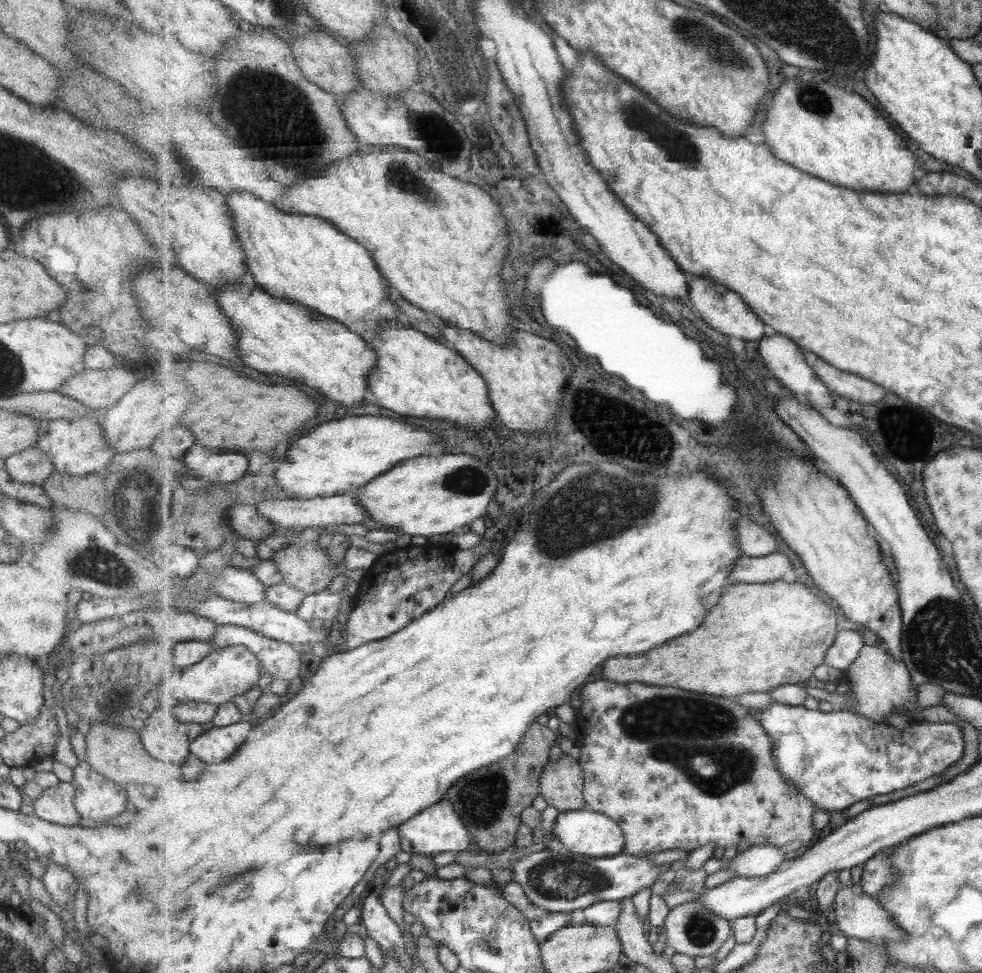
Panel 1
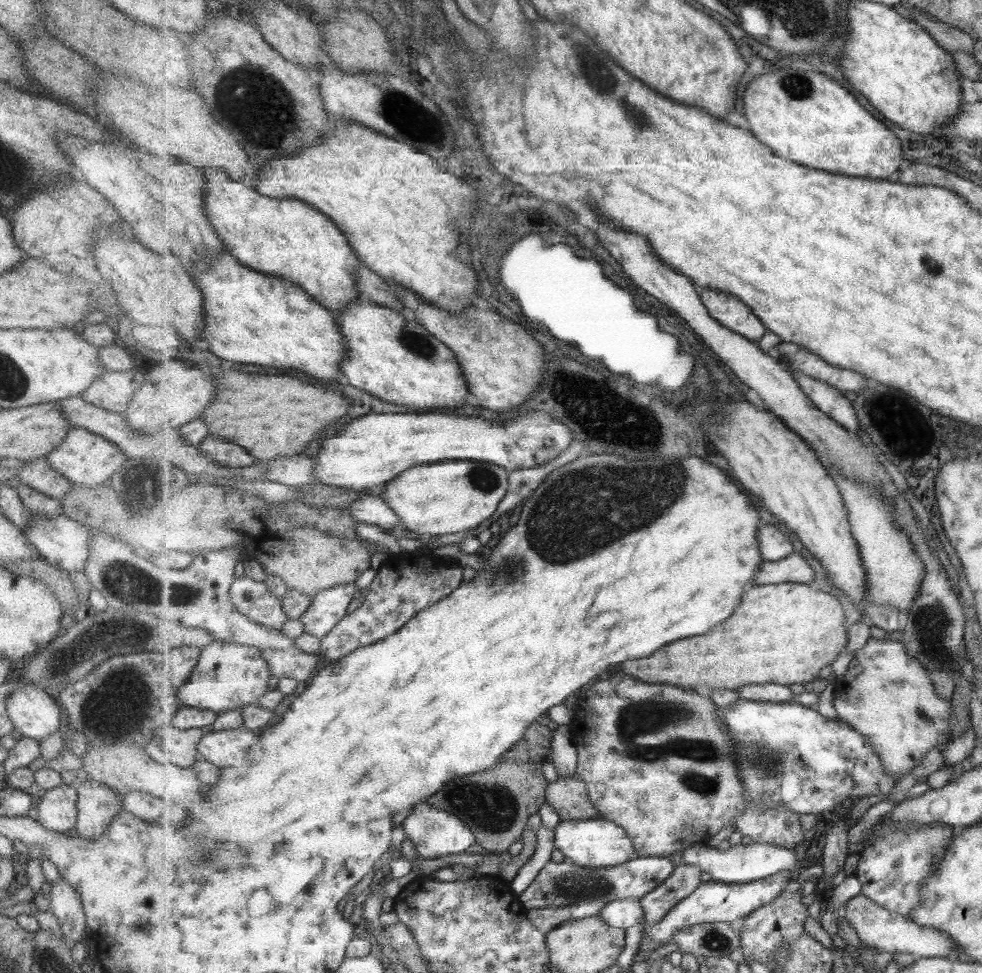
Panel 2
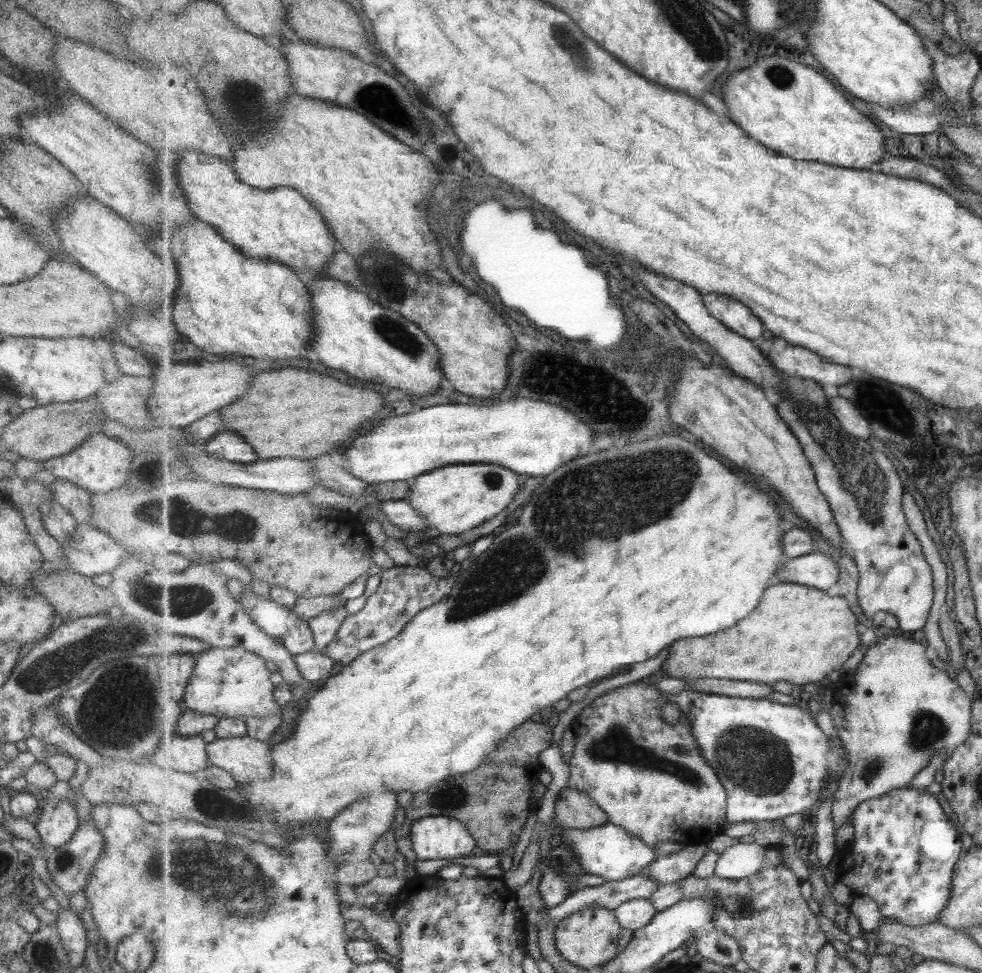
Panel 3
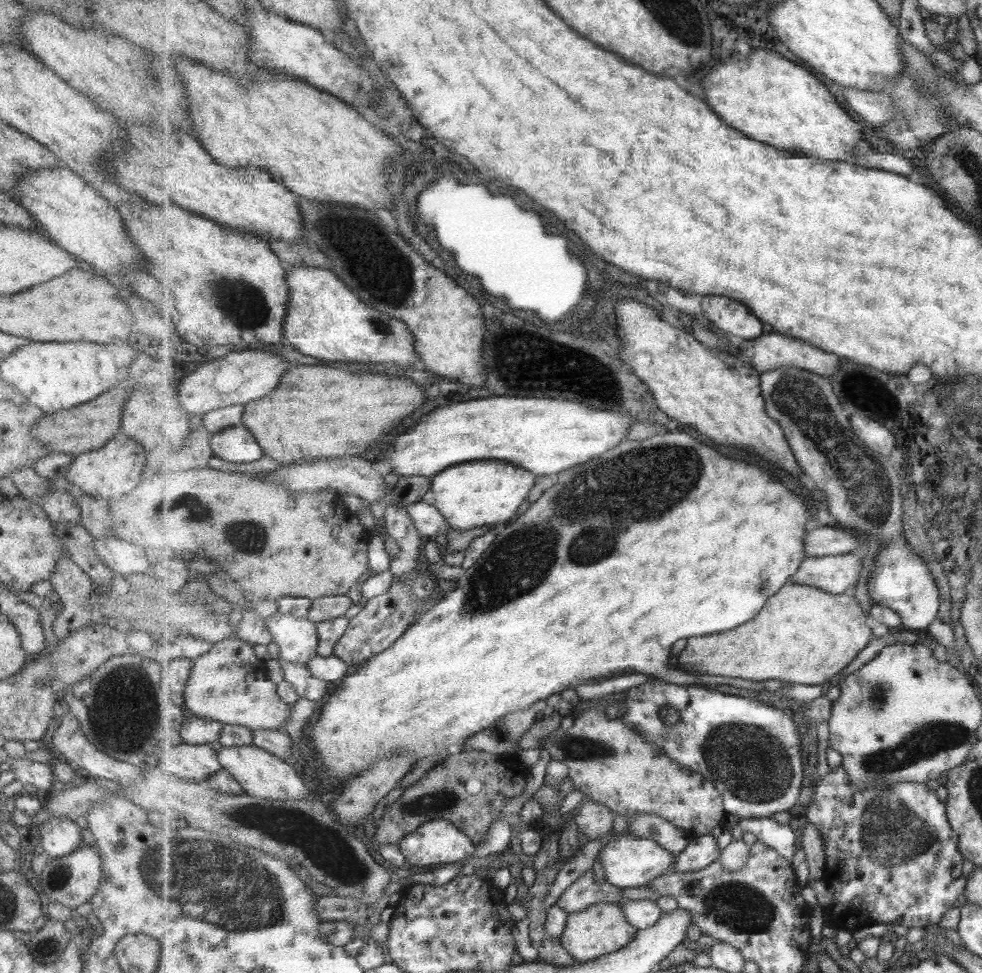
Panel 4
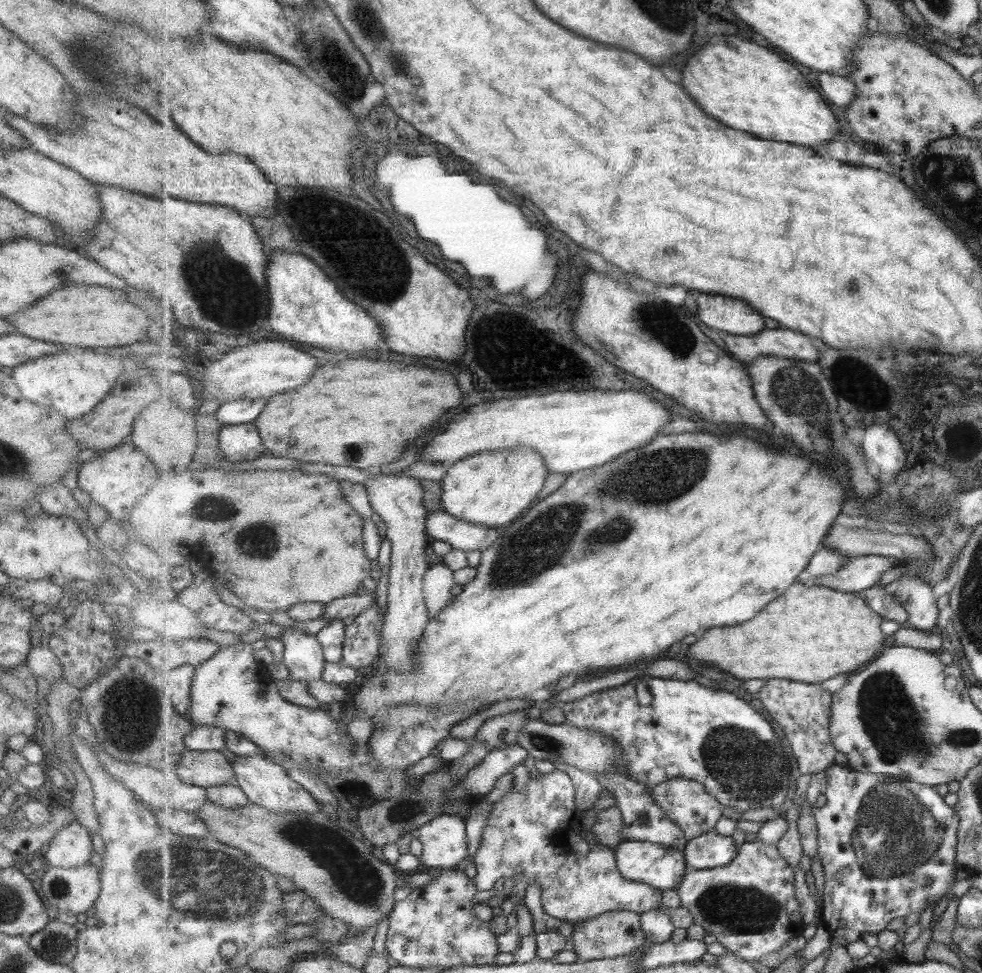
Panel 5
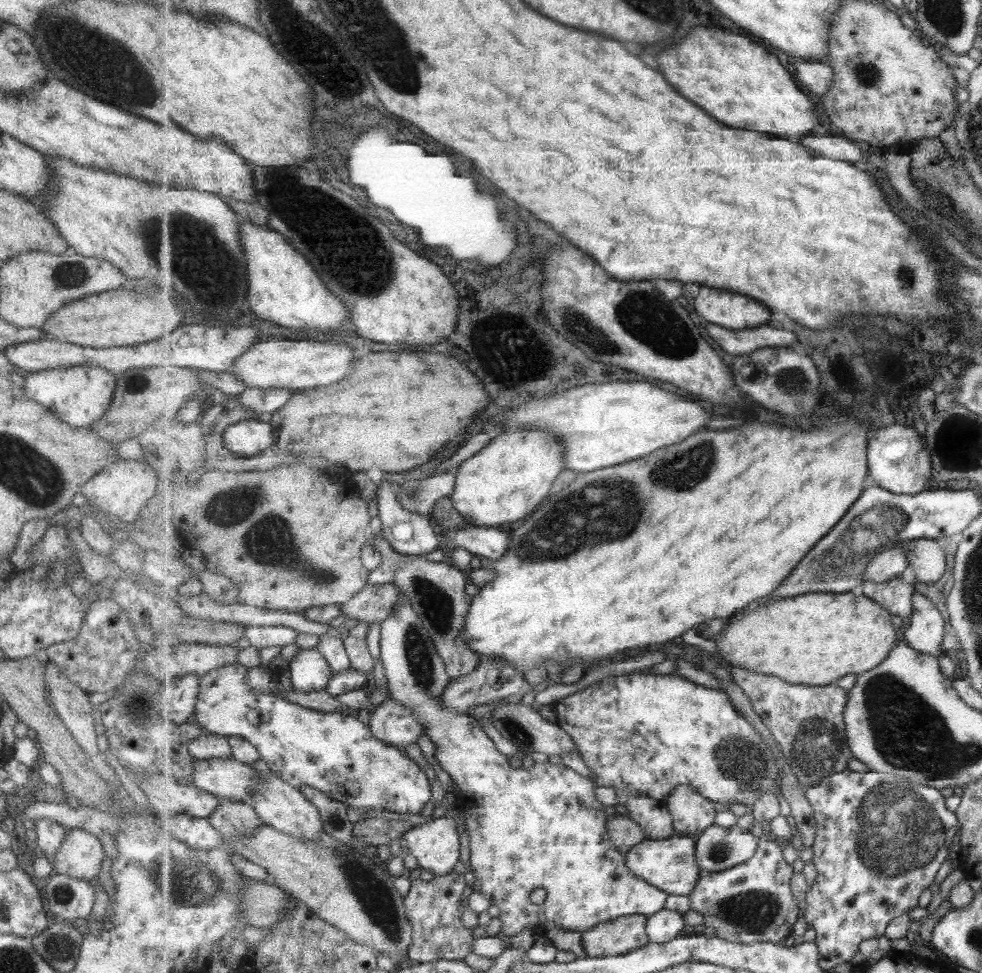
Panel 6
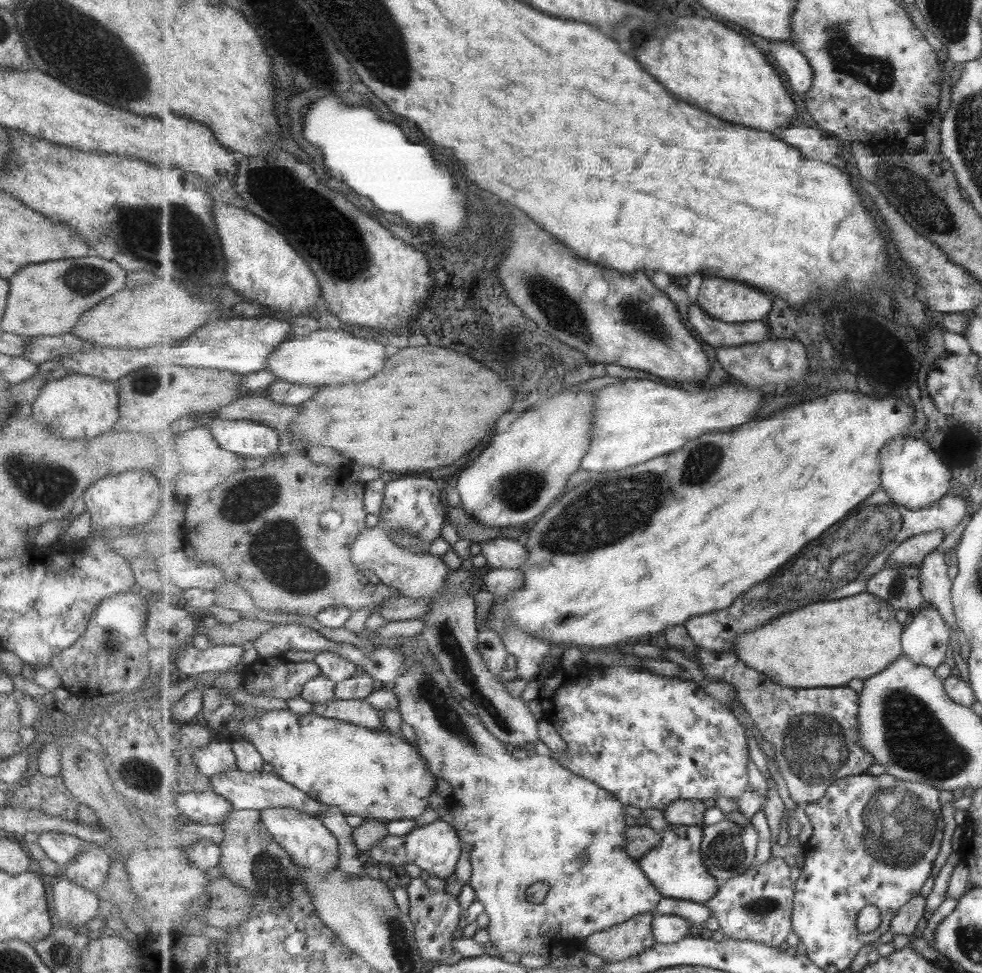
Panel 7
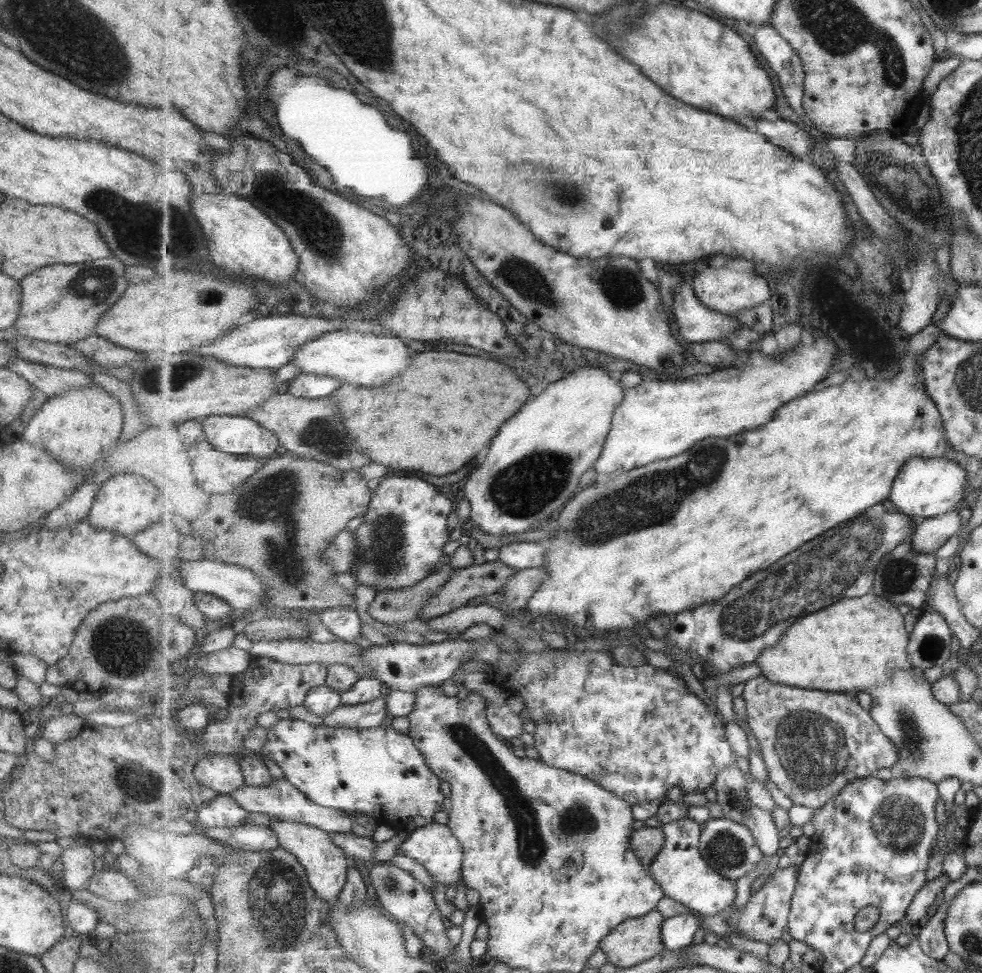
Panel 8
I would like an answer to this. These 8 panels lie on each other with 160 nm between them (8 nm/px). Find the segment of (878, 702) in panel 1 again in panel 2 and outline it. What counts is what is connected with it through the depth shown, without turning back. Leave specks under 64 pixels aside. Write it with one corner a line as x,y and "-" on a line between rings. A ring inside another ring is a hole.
870,637
864,648
854,654
845,674
835,680
836,696
833,704
838,718
849,723
873,743
886,773
892,777
901,778
904,774
909,774
936,744
954,738
950,724
951,701
937,696
928,674
927,668
909,654
904,643

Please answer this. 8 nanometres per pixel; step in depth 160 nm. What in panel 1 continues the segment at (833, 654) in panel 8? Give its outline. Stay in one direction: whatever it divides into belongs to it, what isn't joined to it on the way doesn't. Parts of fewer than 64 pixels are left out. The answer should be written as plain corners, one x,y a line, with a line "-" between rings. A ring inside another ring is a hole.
781,579
763,584
730,584
720,598
721,604
709,612
705,624
697,632
679,636
661,644
653,650
653,674
651,674
651,652
641,656
619,656
609,658
603,668
603,678
615,680
617,684
643,682
651,686
675,686
689,688
695,692
709,692
715,696
735,698
749,692
767,692
788,685
805,685
813,678
813,672
825,663
829,648
835,642
837,614
815,595
815,590
795,579

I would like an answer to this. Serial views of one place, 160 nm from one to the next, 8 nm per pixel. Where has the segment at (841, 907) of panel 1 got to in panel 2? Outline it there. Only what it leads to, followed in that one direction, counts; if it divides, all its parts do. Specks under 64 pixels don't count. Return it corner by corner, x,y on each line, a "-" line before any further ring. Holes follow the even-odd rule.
862,892
851,898
844,909
844,916
848,918
851,926
855,928
860,939
867,945
890,953
907,952
911,955
919,954
921,957
949,957
958,954
956,942
946,932
921,926
912,919
898,912
893,912
879,906

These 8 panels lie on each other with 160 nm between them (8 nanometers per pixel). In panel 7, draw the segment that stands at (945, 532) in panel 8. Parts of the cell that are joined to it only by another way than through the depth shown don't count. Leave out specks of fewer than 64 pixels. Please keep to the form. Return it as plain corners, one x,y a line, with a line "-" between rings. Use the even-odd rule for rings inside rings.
935,531
913,536
913,538
905,540
904,544
901,544
900,548
889,556
886,564
920,567
923,559
927,558
931,552
935,552
938,548
941,549
946,535
945,531

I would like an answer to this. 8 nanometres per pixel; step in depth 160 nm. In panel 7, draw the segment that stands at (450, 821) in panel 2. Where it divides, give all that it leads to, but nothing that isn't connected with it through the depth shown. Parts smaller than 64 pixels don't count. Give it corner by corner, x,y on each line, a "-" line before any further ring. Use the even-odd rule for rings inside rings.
436,821
422,826
415,826
409,833
401,836
387,835
377,846
369,850
369,856
381,865
403,865
413,863
430,873
431,878
446,879
457,868
461,856
460,834
447,822

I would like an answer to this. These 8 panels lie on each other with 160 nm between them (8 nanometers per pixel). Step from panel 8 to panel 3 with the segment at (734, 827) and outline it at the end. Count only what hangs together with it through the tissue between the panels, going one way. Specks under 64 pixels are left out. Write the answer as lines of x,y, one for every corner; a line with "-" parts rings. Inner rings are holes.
707,844
684,846
677,853
655,859
642,874
656,880
659,884
677,883
692,875
699,861
709,850

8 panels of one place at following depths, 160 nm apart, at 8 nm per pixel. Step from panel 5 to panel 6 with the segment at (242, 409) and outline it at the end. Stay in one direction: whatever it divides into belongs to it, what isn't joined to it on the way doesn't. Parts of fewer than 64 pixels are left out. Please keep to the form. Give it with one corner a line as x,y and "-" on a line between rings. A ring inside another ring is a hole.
247,388
237,398
244,408
252,410
260,421
270,421
272,414
285,406
295,391
289,388

